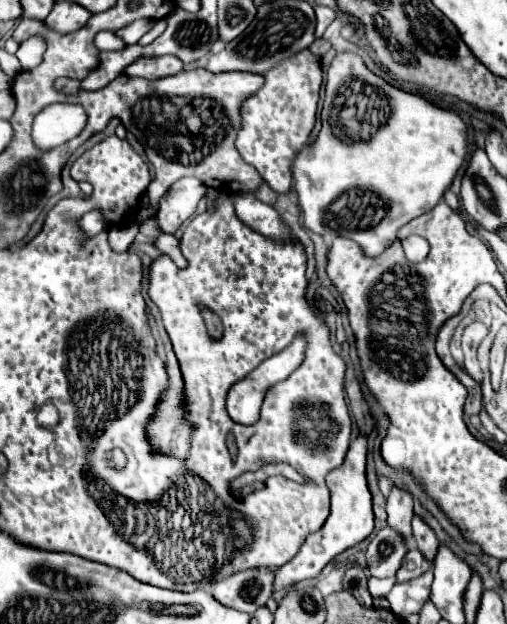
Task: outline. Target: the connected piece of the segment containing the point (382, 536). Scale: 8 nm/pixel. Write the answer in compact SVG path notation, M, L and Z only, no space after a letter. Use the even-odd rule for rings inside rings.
M384 527L382 531L374 535L366 551L370 575L372 577L394 577L406 553L408 549L406 549L404 539L390 527Z

